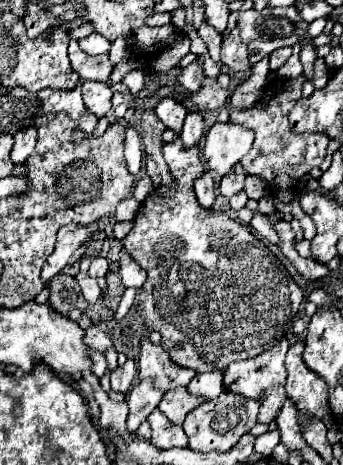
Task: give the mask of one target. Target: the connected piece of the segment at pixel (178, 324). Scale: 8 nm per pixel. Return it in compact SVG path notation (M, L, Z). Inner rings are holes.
M174 140L164 144L162 154L176 184L154 188L146 196L136 214L132 232L122 240L122 248L148 272L148 280L136 296L138 306L132 314L130 332L134 336L142 336L146 330L158 330L162 334L164 350L184 368L192 368L196 372L214 368L224 370L230 362L258 356L272 348L272 344L286 338L298 316L304 292L292 280L276 254L244 224L220 214L218 210L200 208L194 194L194 180L206 170L200 162L198 146L184 148L182 140Z

